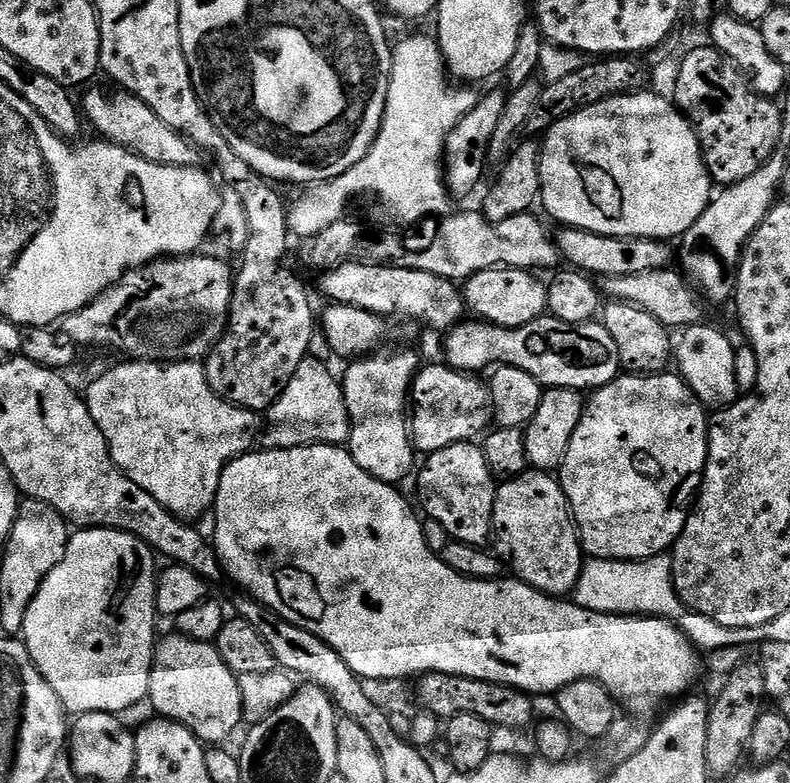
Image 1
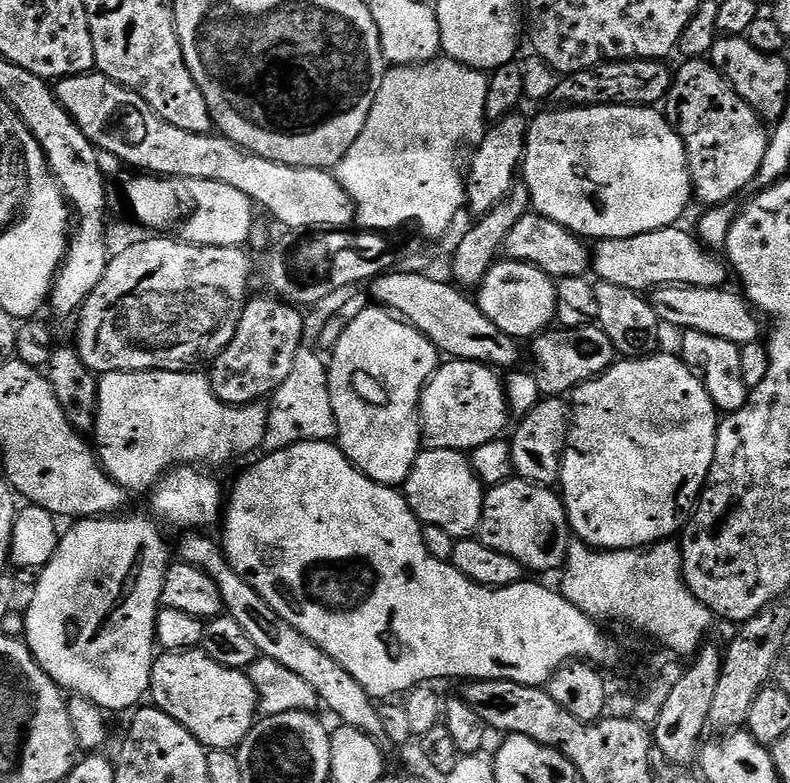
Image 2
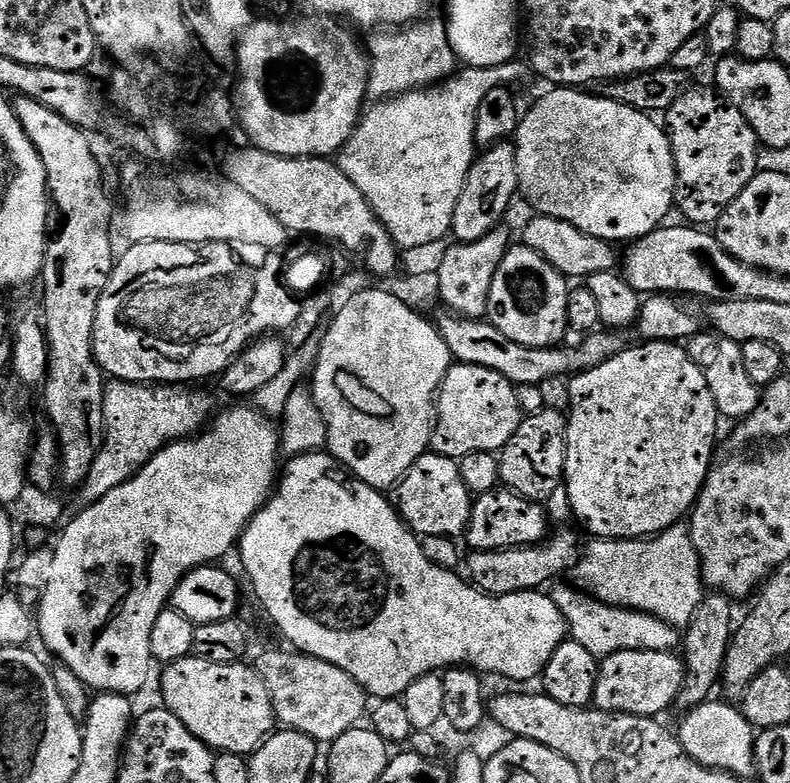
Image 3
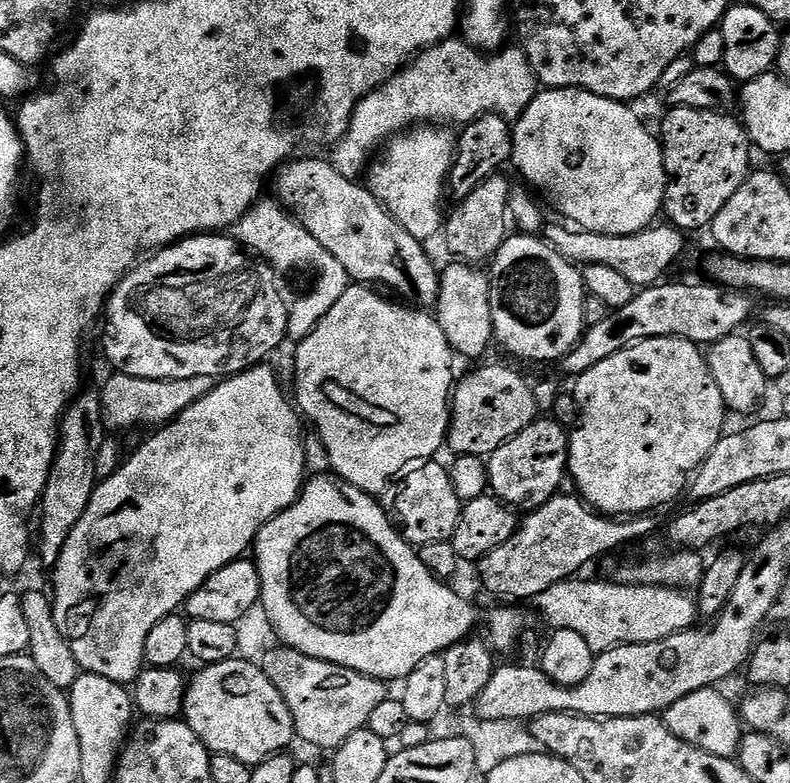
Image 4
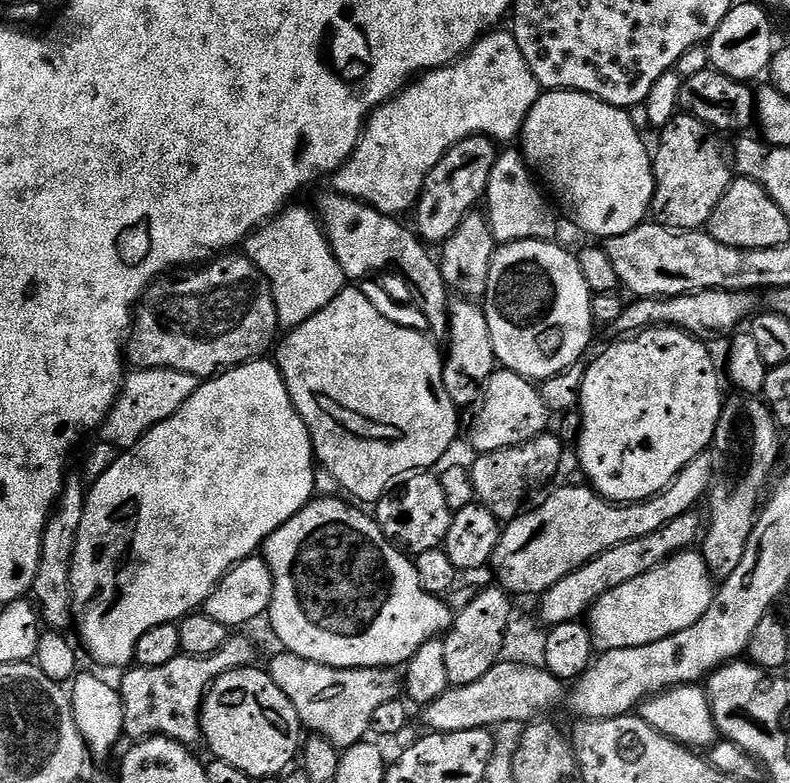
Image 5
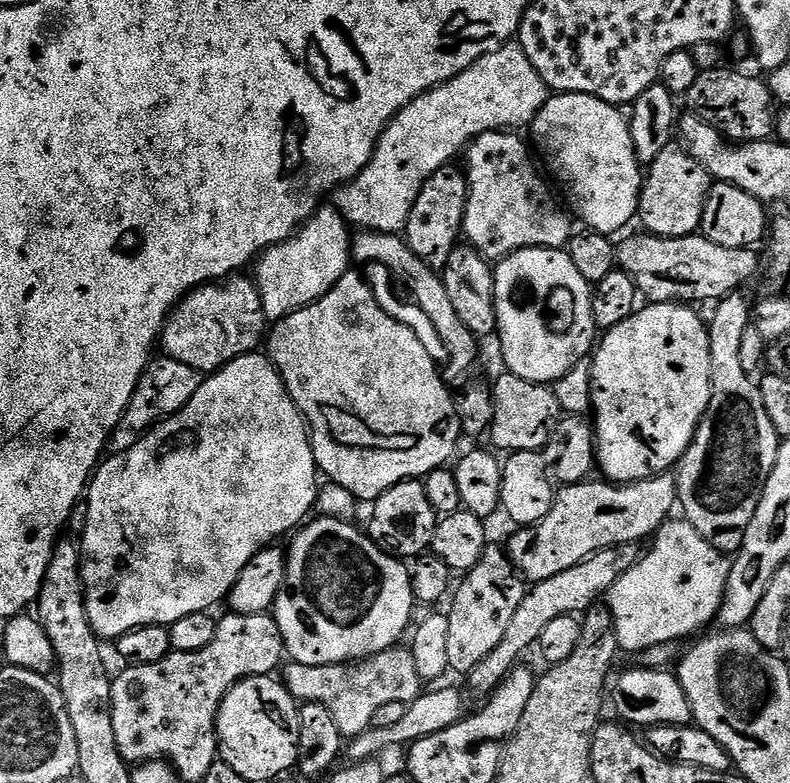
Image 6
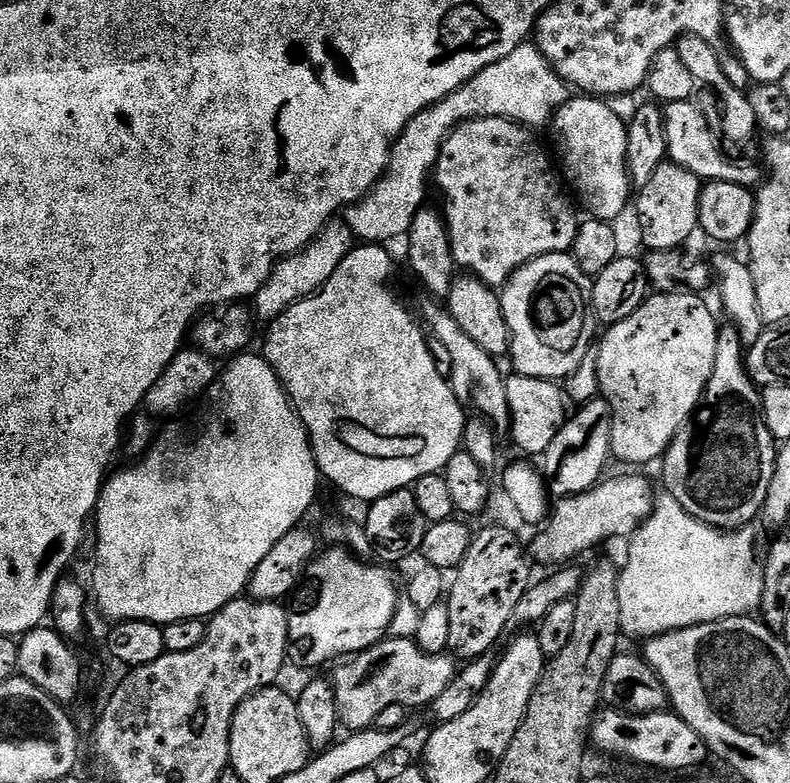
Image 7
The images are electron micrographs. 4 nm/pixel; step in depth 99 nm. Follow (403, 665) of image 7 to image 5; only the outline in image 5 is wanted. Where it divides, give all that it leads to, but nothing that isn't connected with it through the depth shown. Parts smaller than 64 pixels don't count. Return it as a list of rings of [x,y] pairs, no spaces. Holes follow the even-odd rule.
[[[280,650],[280,653],[266,664],[266,671],[278,686],[278,690],[282,690],[286,698],[290,698],[294,710],[298,710],[301,725],[309,733],[325,736],[332,745],[341,750],[361,743],[367,737],[364,735],[369,735],[374,714],[386,702],[401,699],[402,696],[402,676],[396,668],[335,668],[310,662],[287,650]]]

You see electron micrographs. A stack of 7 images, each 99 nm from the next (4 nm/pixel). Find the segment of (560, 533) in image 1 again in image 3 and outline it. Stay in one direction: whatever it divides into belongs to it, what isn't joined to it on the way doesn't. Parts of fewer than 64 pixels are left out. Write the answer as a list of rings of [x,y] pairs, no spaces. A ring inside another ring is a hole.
[[[503,486],[490,494],[475,497],[466,533],[469,549],[478,552],[499,552],[506,548],[539,545],[549,535],[548,512],[544,507],[543,503],[527,500],[526,497],[513,492],[511,488]]]

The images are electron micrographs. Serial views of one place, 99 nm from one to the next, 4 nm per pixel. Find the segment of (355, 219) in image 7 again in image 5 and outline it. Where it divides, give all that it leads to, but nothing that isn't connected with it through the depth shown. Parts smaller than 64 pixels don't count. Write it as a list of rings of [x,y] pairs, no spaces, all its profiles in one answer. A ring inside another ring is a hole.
[[[493,30],[481,36],[467,56],[444,68],[423,73],[380,105],[368,117],[352,156],[337,172],[332,173],[331,187],[341,196],[361,200],[387,216],[399,217],[400,212],[409,213],[413,209],[430,170],[434,170],[434,166],[438,166],[440,159],[458,142],[471,136],[490,136],[497,142],[512,140],[515,136],[517,139],[523,133],[526,118],[534,102],[538,102],[542,89],[538,78],[534,78],[534,70],[526,66],[526,58],[522,58],[522,50],[518,50],[518,42],[511,31],[500,31]]]

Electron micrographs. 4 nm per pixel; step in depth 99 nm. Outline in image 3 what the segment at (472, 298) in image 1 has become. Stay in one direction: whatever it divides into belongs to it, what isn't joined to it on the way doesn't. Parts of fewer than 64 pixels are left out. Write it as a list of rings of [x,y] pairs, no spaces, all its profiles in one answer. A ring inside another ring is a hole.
[[[523,246],[509,247],[498,274],[494,274],[494,286],[490,286],[490,302],[487,319],[506,338],[527,348],[555,348],[564,335],[569,335],[568,293],[569,277],[563,276],[542,254]]]

